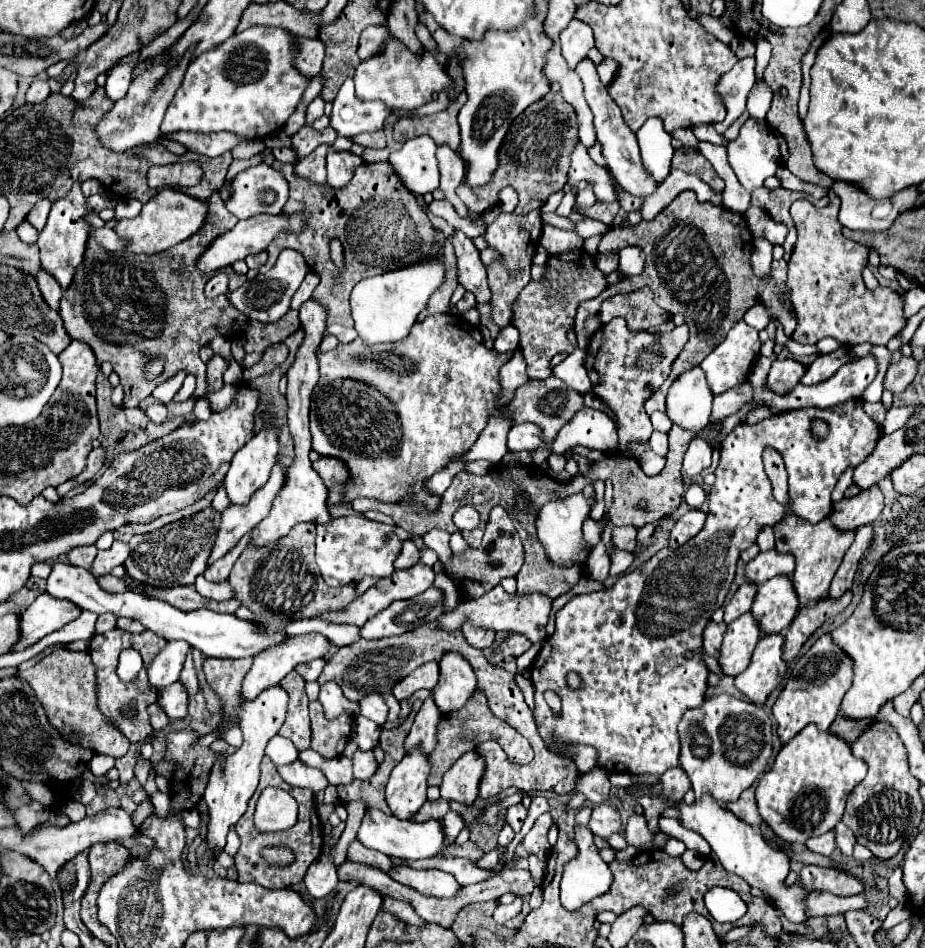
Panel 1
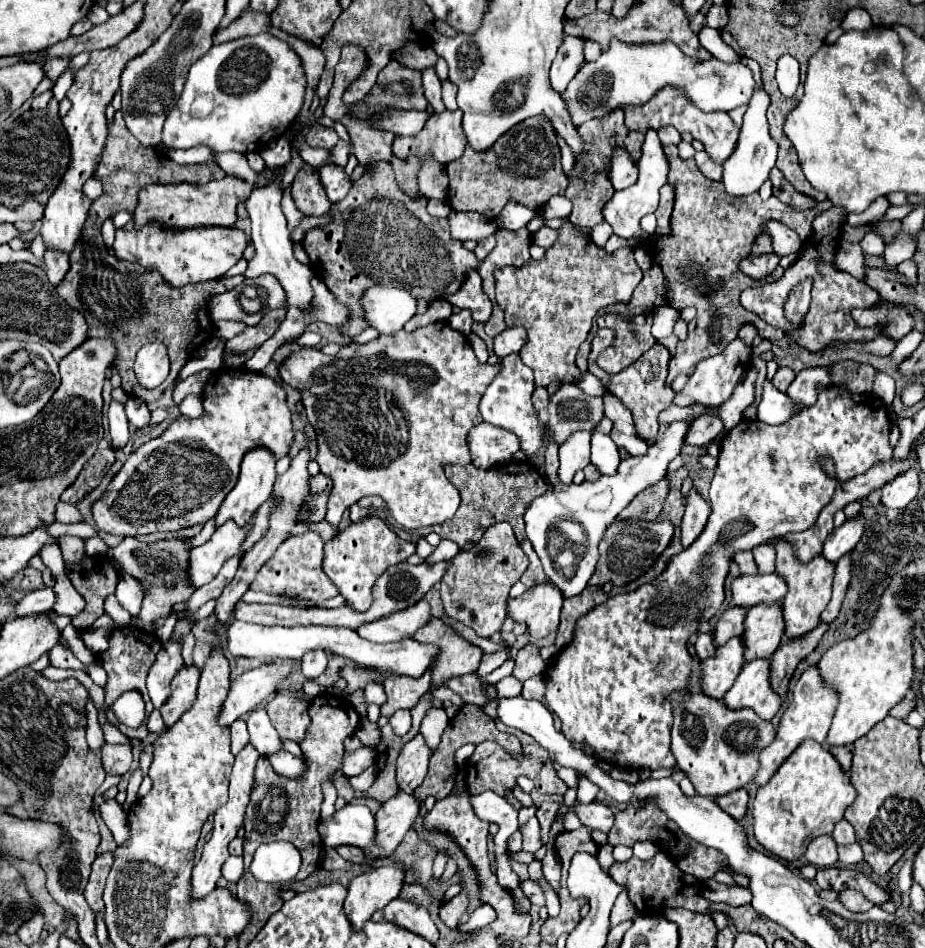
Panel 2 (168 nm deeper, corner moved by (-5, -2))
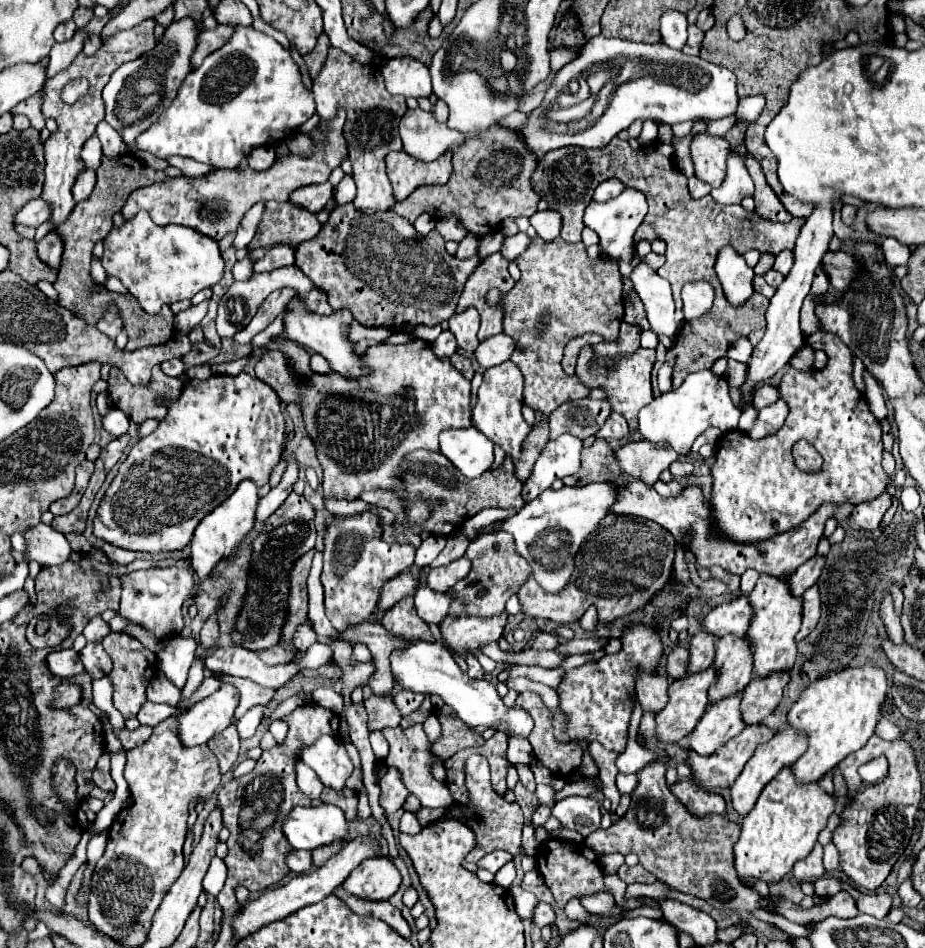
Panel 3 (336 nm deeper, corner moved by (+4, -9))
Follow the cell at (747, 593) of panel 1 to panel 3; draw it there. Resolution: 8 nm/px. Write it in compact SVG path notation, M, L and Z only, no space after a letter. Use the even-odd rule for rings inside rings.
M698 632L696 636L692 636L690 646L688 646L690 662L688 662L686 676L688 676L688 674L694 674L694 672L702 672L702 670L706 670L706 668L712 664L716 640L718 640L718 638L710 636L710 634L706 634L706 632Z

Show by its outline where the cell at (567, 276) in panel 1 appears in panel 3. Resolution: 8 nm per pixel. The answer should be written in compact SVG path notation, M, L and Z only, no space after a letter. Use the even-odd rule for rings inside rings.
M534 236L530 240L528 248L522 252L522 256L514 258L514 262L518 264L518 268L522 272L520 282L516 282L516 286L506 296L500 296L496 290L490 290L488 300L492 304L500 302L500 306L504 308L504 334L512 336L514 342L516 342L516 350L514 350L510 360L524 374L524 404L528 404L534 412L542 414L542 424L532 426L532 430L526 436L526 442L522 446L522 458L514 464L514 476L520 482L526 482L540 450L550 440L550 430L548 430L546 418L562 402L568 402L568 400L574 400L574 398L586 398L590 394L590 390L578 378L572 378L572 376L564 374L562 364L560 364L562 354L564 354L564 346L572 338L582 336L586 332L600 334L604 338L604 342L616 340L620 320L624 318L624 300L622 300L622 282L620 282L618 264L616 262L604 262L600 258L590 260L582 242L568 244L562 238L556 238L554 242L544 242L540 236Z

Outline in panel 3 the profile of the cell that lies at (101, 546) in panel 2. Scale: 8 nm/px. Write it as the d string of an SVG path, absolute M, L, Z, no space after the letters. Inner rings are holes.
M38 524L22 532L22 536L26 540L24 558L28 562L34 560L40 566L56 566L56 564L66 562L68 556L72 554L72 548L66 536L56 532L52 526Z

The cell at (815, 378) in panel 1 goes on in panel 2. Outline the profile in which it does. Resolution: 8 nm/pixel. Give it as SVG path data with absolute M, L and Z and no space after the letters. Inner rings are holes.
M809 367L797 373L795 381L787 389L787 395L799 405L811 407L819 397L819 389L829 385L833 385L829 367Z

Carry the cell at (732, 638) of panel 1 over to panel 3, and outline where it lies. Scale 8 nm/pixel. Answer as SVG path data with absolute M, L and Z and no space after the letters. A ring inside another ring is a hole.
M708 668L698 674L684 676L680 680L674 680L668 688L668 704L656 714L656 738L660 744L676 744L684 736L688 736L694 726L698 724L700 716L706 712L706 702L708 702L708 688L716 680L716 670Z

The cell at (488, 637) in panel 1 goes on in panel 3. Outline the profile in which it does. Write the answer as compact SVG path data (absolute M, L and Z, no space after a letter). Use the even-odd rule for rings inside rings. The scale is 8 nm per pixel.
M506 532L480 536L476 542L470 542L466 550L468 560L472 562L470 574L454 586L454 600L450 606L450 616L458 614L472 614L472 616L498 616L508 598L520 590L520 586L530 576L530 564L516 554L514 550L514 538Z

